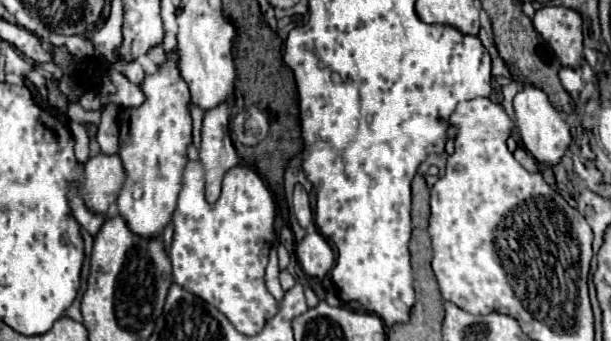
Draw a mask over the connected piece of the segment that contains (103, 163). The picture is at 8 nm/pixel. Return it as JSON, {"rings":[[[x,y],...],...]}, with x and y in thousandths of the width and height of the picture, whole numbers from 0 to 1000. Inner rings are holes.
{"rings":[[[159,452],[139,475],[133,581],[146,616],[172,628],[178,598],[191,587],[201,534],[205,493],[195,452]]]}

